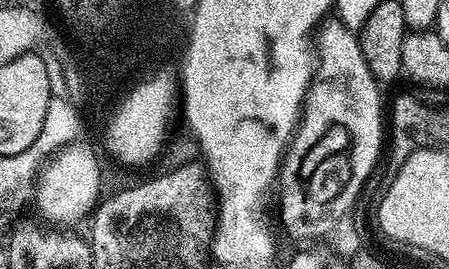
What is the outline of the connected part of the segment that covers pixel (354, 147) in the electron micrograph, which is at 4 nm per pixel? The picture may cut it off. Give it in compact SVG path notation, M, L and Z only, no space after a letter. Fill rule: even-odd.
M338 20L325 21L323 25L315 31L314 34L314 73L311 75L311 81L307 84L307 93L303 96L302 109L299 111L298 121L295 123L295 129L288 139L286 149L282 155L280 169L278 171L278 194L288 194L288 196L298 196L302 200L302 204L328 204L334 198L342 196L342 192L352 190L352 195L359 199L361 197L364 181L372 174L372 169L376 166L376 161L381 161L382 147L386 142L386 122L380 119L380 91L376 78L367 68L367 64L363 59L362 48L359 47L359 40L353 31L348 30Z

